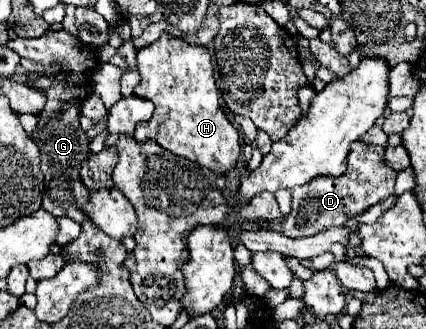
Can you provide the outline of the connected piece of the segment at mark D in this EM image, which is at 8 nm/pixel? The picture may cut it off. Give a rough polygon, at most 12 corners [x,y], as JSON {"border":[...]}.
{"border":[[355,141],[343,177],[293,191],[287,237],[341,227],[385,201],[383,147]]}

